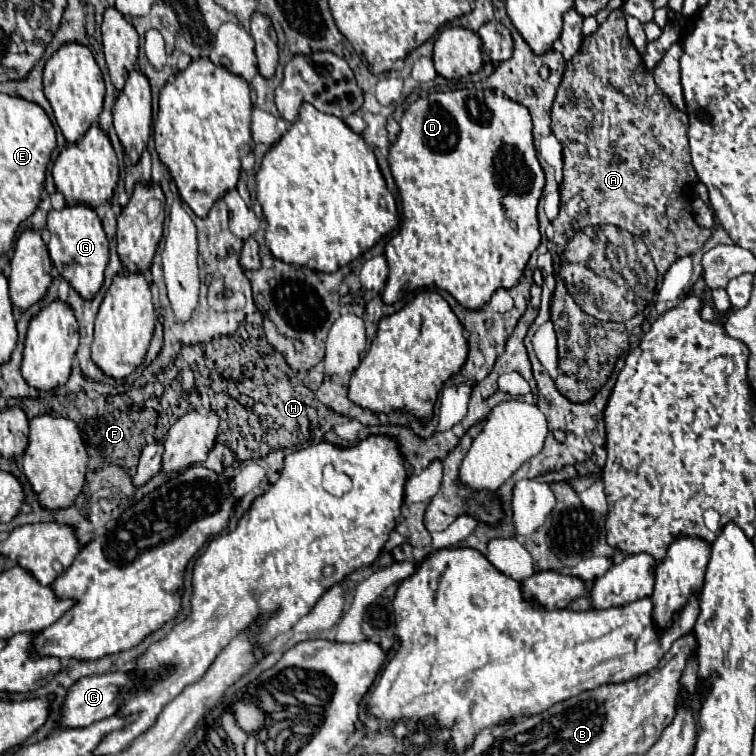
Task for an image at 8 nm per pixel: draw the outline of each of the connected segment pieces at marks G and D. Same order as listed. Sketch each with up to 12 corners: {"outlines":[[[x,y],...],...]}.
{"outlines":[[[84,203],[48,213],[50,259],[84,297],[104,283],[108,239]],[[436,91],[400,121],[384,303],[480,309],[540,245],[522,103]]]}

